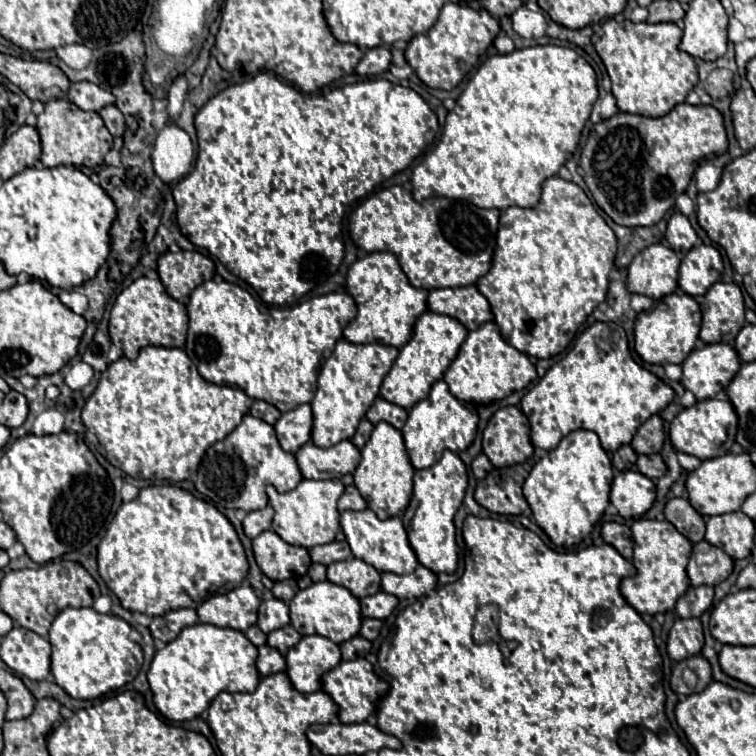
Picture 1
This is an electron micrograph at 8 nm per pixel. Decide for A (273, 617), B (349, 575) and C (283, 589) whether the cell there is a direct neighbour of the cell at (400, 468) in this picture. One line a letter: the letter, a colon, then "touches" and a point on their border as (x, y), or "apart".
A: apart
B: apart
C: apart

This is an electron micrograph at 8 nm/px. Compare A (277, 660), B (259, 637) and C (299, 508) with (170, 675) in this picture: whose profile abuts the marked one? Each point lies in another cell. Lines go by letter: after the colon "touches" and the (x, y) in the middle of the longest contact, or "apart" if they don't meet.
A: touches (256, 663)
B: touches (250, 640)
C: apart

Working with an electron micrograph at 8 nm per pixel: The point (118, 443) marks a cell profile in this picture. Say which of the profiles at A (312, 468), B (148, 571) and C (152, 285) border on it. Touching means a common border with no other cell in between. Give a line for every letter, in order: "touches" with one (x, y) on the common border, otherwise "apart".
A: apart
B: touches (164, 481)
C: touches (153, 345)

